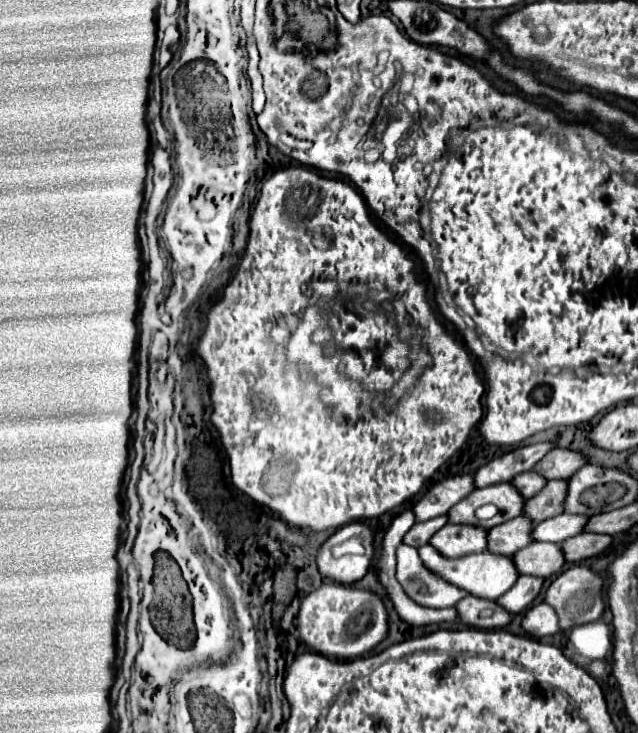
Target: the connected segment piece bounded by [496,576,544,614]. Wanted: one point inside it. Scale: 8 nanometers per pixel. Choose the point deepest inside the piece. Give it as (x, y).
(519, 597)

